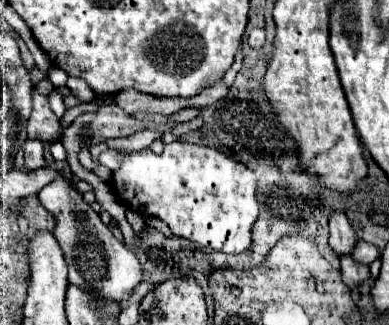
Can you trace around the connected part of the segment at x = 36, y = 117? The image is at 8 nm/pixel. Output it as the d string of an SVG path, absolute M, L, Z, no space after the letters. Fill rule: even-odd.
M32 88L32 114L28 118L28 138L56 140L58 136L58 116L52 112L48 98Z

